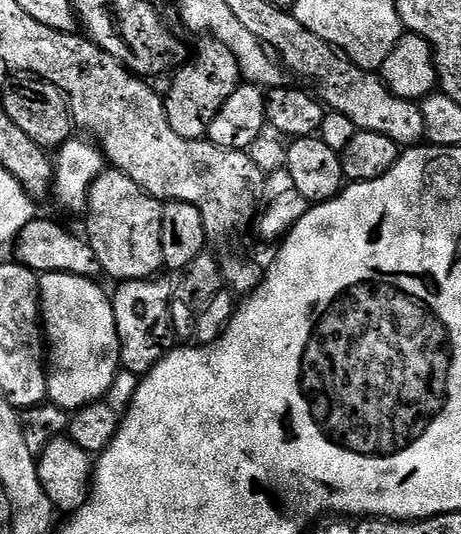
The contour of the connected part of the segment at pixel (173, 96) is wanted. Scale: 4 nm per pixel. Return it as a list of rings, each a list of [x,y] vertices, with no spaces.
[[[210,36],[200,38],[203,39],[199,42],[199,51],[196,54],[194,51],[190,61],[174,71],[167,94],[165,90],[169,122],[182,138],[206,139],[217,112],[221,112],[225,100],[229,100],[229,96],[233,96],[233,92],[237,92],[241,84],[239,61],[231,49],[218,42],[216,38]]]

